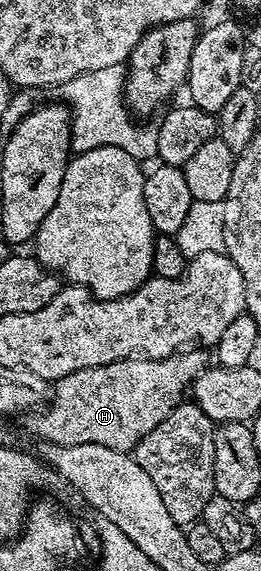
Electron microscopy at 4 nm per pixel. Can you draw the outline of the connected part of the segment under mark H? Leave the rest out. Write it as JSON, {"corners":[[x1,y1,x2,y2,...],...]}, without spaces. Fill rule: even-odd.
{"corners":[[181,350,160,360,115,360,97,368,83,368,74,374,66,374,55,381,47,403,27,417,28,428,40,442,70,446,97,444,131,453,138,441,146,438,146,434,150,434,150,430,185,399,193,380,209,363,209,353,207,356,204,352,207,351]]}

